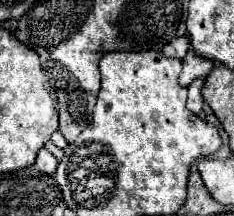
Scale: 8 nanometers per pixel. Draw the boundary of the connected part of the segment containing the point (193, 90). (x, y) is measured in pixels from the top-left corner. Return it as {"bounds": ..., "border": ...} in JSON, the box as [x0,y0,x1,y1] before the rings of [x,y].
{"bounds":[188,78,204,114],"border":[[[200,78],[200,80],[194,80],[194,82],[188,86],[188,108],[190,108],[194,114],[198,114],[198,112],[202,110],[202,104],[204,104],[204,98],[202,98],[202,94],[200,94],[202,86],[204,86],[204,80],[202,80],[202,78]]]}

